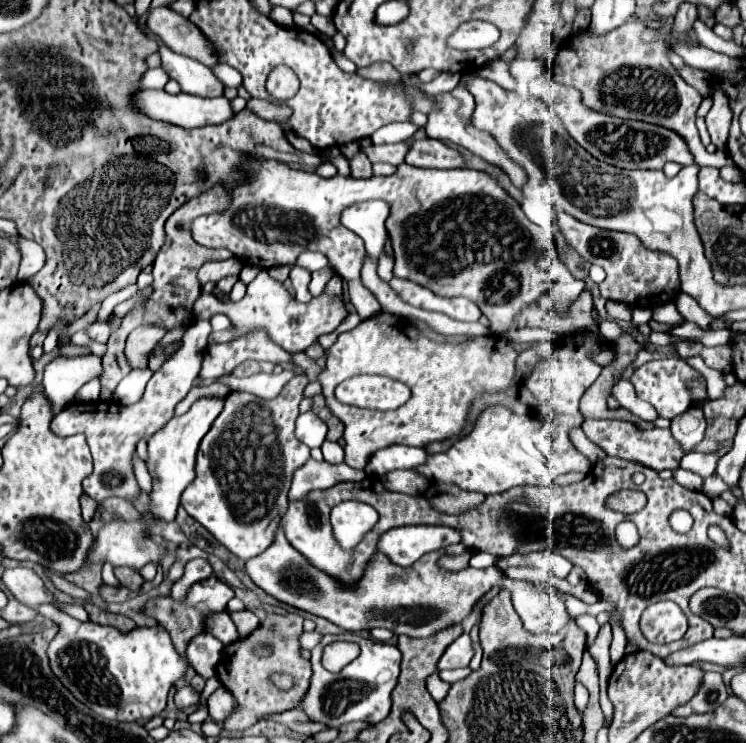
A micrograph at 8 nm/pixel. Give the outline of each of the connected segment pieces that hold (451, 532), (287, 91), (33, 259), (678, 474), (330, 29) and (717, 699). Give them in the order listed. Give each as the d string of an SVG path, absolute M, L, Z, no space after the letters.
M400 526L392 528L378 540L378 552L386 554L394 564L398 566L412 566L416 560L420 560L424 554L432 550L446 548L448 544L460 542L460 532L448 526Z
M277 66L272 70L266 88L276 100L290 100L298 92L298 78L291 68Z
M18 238L18 246L22 252L22 262L18 270L18 282L26 282L44 266L44 250L40 244L28 238Z
M678 468L674 472L674 480L678 484L682 484L684 488L688 490L694 490L694 492L702 492L702 484L704 484L704 478L696 472L690 472L690 470L684 470L684 468Z
M314 14L314 16L312 16L312 26L316 26L322 34L326 34L326 36L330 36L330 38L336 34L336 28L334 28L332 20L330 20L330 18L324 18L324 16L320 16L320 14Z
M698 662L694 666L704 670L704 680L702 680L696 696L692 696L692 700L688 700L688 704L682 704L680 708L676 708L676 712L672 716L690 716L690 714L712 712L728 698L728 690L722 682L722 674L720 674L718 666L708 664L708 662Z

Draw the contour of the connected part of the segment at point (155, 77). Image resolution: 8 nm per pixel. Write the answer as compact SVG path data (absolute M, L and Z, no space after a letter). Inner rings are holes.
M162 68L148 70L142 78L144 78L142 80L142 88L156 88L156 90L162 90L166 86L166 82L170 80L170 76Z

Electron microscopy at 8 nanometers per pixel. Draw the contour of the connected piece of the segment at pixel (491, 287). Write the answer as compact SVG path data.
M246 158L246 162L248 168L244 168L244 178L230 188L230 206L224 212L198 218L192 226L192 236L198 244L228 248L242 264L268 270L280 264L294 264L296 256L304 250L320 250L332 268L336 268L338 276L354 278L354 272L360 272L362 268L366 250L360 236L340 224L340 214L344 208L364 200L384 200L390 204L386 228L392 238L394 276L412 280L442 298L470 298L488 318L492 330L508 332L518 310L546 292L546 286L550 286L548 270L556 264L556 258L560 260L554 237L544 236L542 228L524 216L520 204L510 198L494 178L478 170L426 170L400 164L398 172L392 176L356 180L340 174L322 178L314 172L294 170L278 160Z

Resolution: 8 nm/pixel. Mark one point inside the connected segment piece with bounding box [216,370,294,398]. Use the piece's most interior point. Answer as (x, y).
(266, 385)

